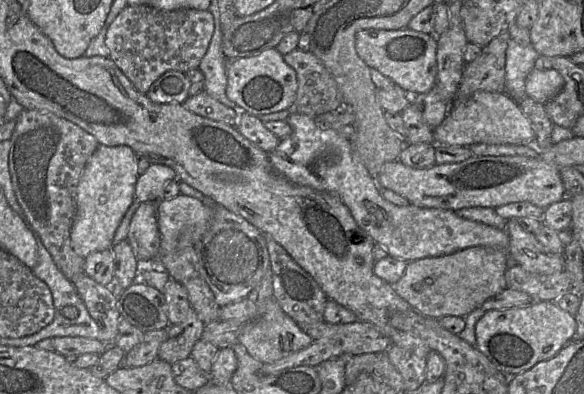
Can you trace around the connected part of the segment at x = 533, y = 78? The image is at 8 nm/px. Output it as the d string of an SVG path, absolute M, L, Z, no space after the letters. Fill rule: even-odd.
M533 68L526 78L525 91L527 97L544 105L562 90L564 79L553 69Z

